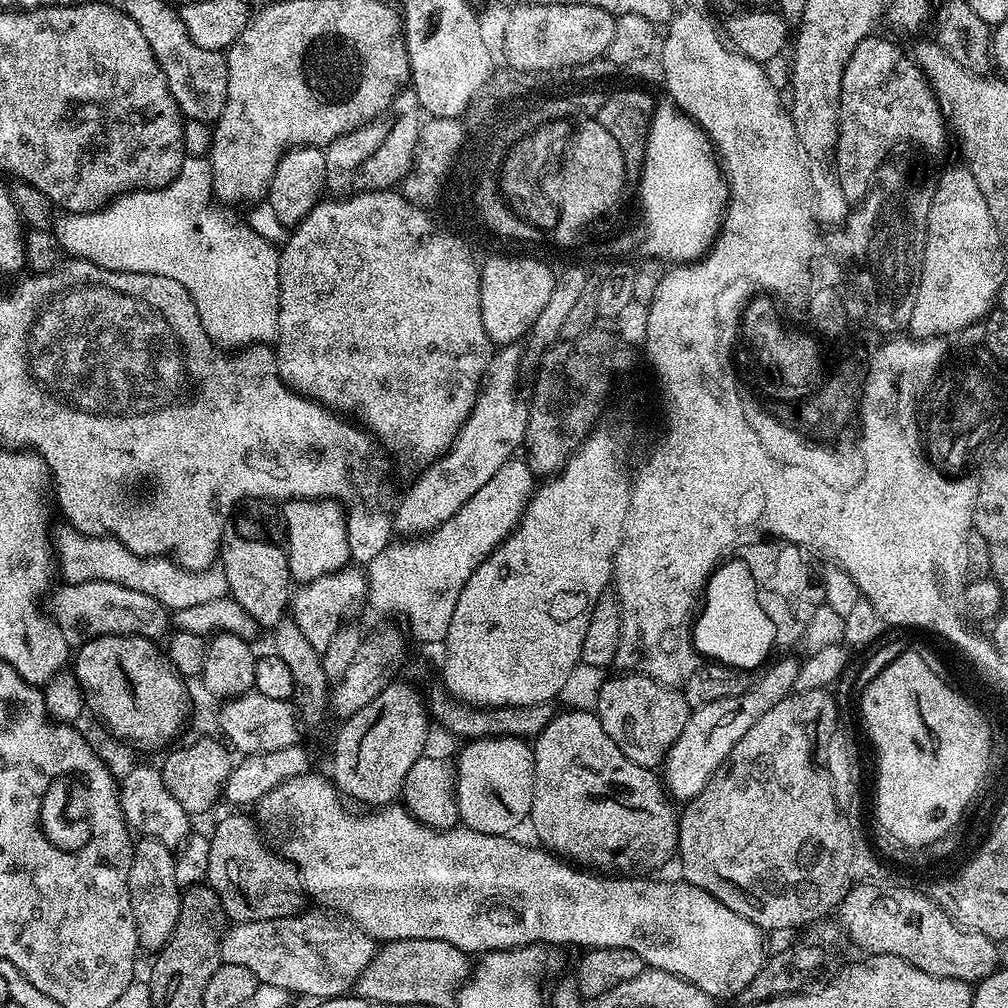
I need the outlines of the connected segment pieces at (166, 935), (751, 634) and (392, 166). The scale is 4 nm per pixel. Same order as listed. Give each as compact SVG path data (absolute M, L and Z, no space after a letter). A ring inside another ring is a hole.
M140 838L135 841L130 862L130 878L128 893L130 906L134 910L134 926L138 934L138 942L143 951L155 954L166 946L166 942L174 934L174 926L178 922L178 910L182 889L174 878L176 856L173 849L162 842Z
M732 555L716 558L701 581L692 609L687 614L692 620L692 644L699 655L708 656L706 658L717 663L750 670L759 669L767 661L772 654L769 649L772 624L756 616L755 605L751 605L751 602L748 596L748 572L744 572L740 564L732 564Z
M411 90L398 93L387 114L350 134L339 136L333 144L324 148L325 189L336 198L344 198L357 192L395 189L412 170L421 123L422 109L418 94Z

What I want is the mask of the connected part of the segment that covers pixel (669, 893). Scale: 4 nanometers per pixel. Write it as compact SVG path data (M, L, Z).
M313 770L290 778L274 790L270 790L254 805L254 820L258 825L258 831L265 844L272 851L278 853L283 860L288 860L300 872L300 882L309 901L317 900L319 907L331 910L339 914L343 919L352 921L356 927L363 930L367 936L371 936L377 942L390 940L409 940L410 938L430 938L438 942L450 942L458 950L466 954L483 954L485 952L505 952L511 948L527 948L529 944L541 946L553 946L552 944L581 944L581 949L594 948L629 948L638 954L638 958L644 960L649 968L661 968L681 976L683 980L689 980L691 984L698 986L700 990L706 990L714 998L720 996L739 997L746 986L754 979L754 974L762 967L766 959L764 952L765 933L754 922L742 918L742 914L734 914L718 898L706 894L706 890L698 890L698 886L685 884L683 879L676 880L644 880L648 878L617 878L612 874L593 874L588 870L581 870L571 863L565 862L561 857L545 850L543 847L531 848L520 840L512 840L511 835L495 836L494 834L482 834L473 828L457 826L454 828L441 828L439 830L423 824L404 806L380 806L375 810L368 810L365 816L355 816L344 809L345 801L338 791L335 783L327 775L319 776L319 771Z

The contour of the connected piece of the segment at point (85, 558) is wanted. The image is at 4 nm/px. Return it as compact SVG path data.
M64 526L60 533L55 533L54 548L58 555L59 575L61 572L65 576L63 579L69 584L95 580L114 582L130 590L142 590L142 594L150 594L150 598L162 602L169 610L198 606L202 602L214 602L216 598L229 595L223 568L211 566L192 571L163 555L139 556L108 534L89 534Z

